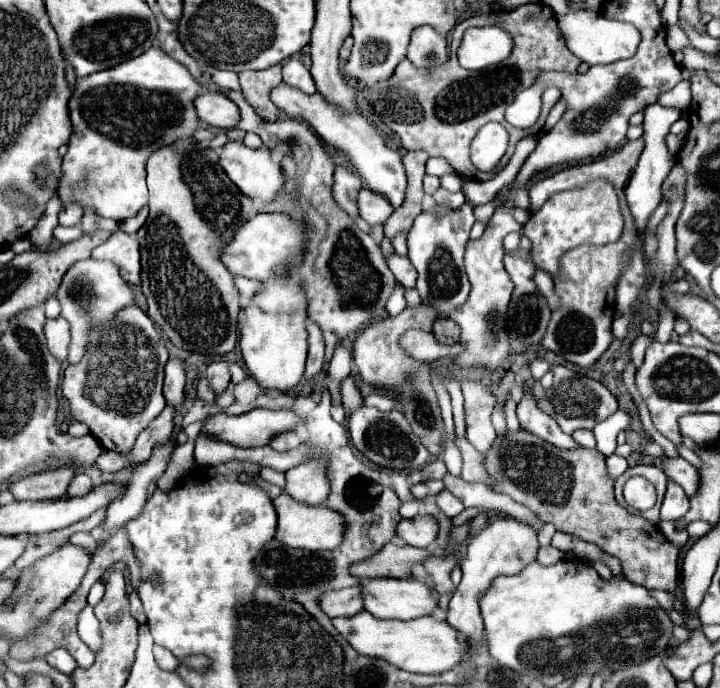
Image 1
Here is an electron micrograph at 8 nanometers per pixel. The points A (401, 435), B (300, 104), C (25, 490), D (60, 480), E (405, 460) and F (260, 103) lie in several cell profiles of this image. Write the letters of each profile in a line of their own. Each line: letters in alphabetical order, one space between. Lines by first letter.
A E
B
C D
F

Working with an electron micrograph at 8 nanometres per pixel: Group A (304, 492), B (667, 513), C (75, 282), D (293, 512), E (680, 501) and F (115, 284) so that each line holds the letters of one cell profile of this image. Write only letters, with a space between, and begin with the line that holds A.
A
B E
C F
D

